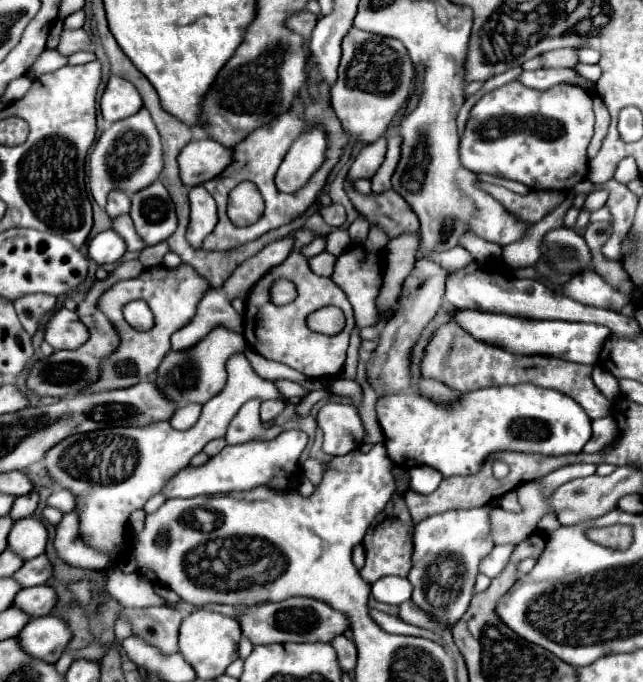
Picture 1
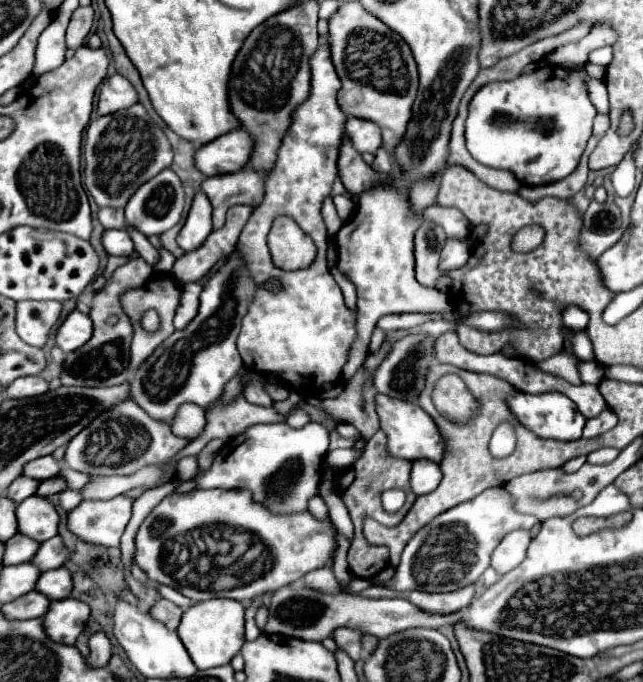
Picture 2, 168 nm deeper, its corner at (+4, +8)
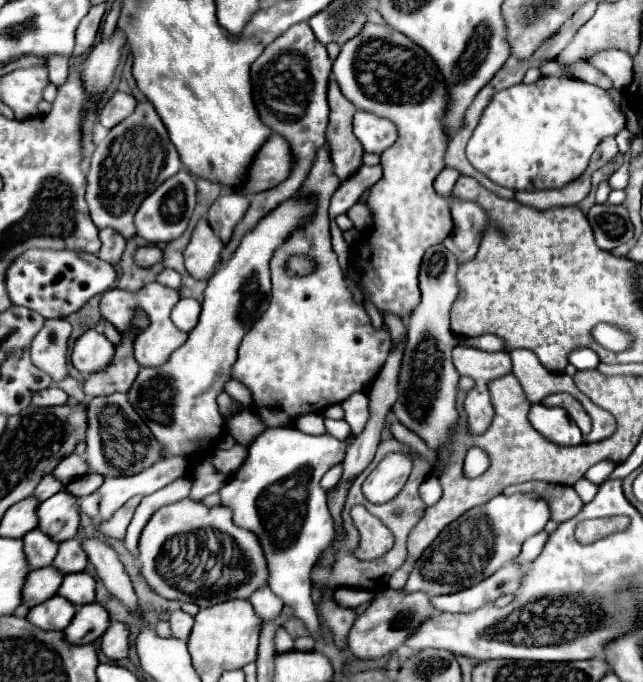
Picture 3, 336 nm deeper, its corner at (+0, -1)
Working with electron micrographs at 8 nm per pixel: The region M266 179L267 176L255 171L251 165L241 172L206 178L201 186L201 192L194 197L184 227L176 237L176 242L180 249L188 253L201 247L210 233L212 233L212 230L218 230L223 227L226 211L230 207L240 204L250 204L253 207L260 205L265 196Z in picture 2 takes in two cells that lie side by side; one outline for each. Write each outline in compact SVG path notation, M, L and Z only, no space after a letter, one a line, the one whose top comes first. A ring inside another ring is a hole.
M249 165L241 172L206 178L201 186L213 208L213 230L223 227L226 211L234 205L246 204L256 207L265 196L267 176Z
M204 192L195 195L187 216L176 237L177 245L186 253L201 247L213 230L213 208Z

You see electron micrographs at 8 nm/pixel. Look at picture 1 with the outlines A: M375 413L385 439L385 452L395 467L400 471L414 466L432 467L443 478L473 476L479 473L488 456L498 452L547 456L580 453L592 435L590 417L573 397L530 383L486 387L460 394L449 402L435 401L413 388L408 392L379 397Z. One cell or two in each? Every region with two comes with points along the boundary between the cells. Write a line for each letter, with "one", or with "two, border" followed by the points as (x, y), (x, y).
A: one

